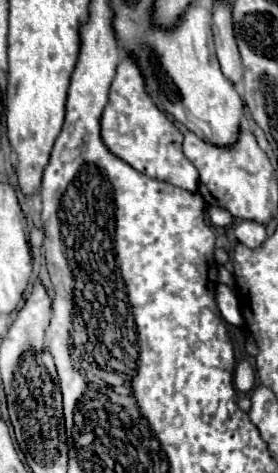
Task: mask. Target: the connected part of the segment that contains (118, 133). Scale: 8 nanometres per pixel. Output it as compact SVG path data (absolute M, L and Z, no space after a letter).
M124 53L116 77L110 85L110 99L104 107L100 121L104 145L108 147L110 153L120 157L136 171L176 187L196 191L198 171L194 163L190 163L190 159L186 159L182 153L182 133L166 117L166 113L156 107L156 103L144 89L146 89L144 75L136 57L132 53Z

